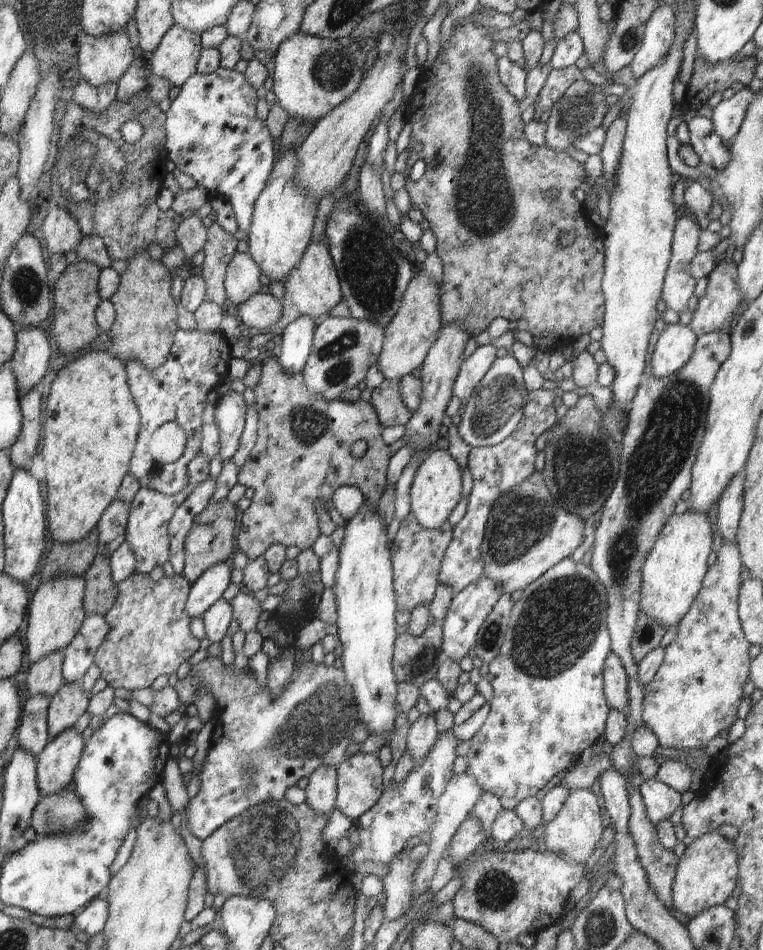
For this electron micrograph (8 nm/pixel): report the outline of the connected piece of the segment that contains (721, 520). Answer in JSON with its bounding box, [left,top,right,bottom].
[718,470,745,543]

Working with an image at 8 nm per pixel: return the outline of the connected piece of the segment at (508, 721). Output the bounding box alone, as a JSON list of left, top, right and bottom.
[466,557,611,810]

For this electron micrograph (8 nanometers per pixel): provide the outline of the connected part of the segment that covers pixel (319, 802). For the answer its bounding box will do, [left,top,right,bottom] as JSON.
[305,765,337,815]

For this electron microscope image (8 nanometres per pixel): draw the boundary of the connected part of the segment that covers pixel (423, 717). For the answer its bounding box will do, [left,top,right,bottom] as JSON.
[407,713,439,760]

